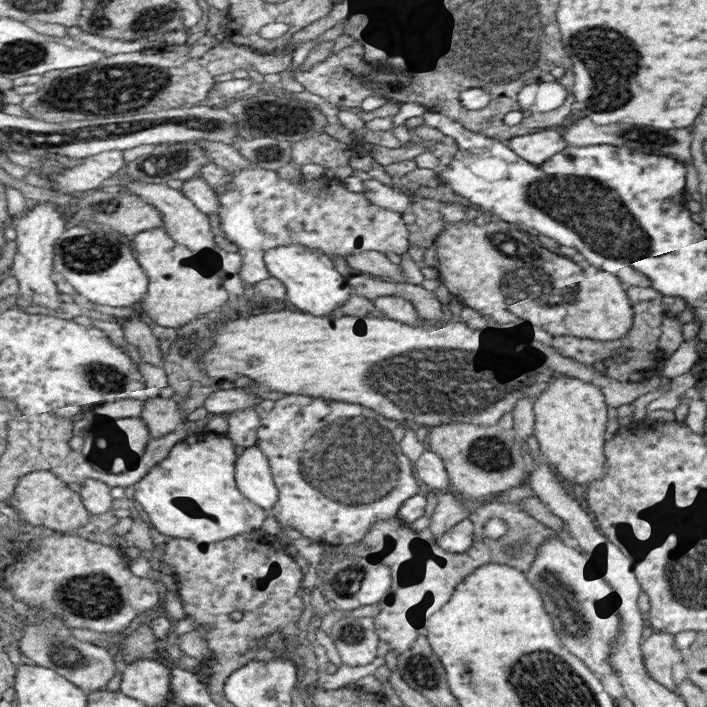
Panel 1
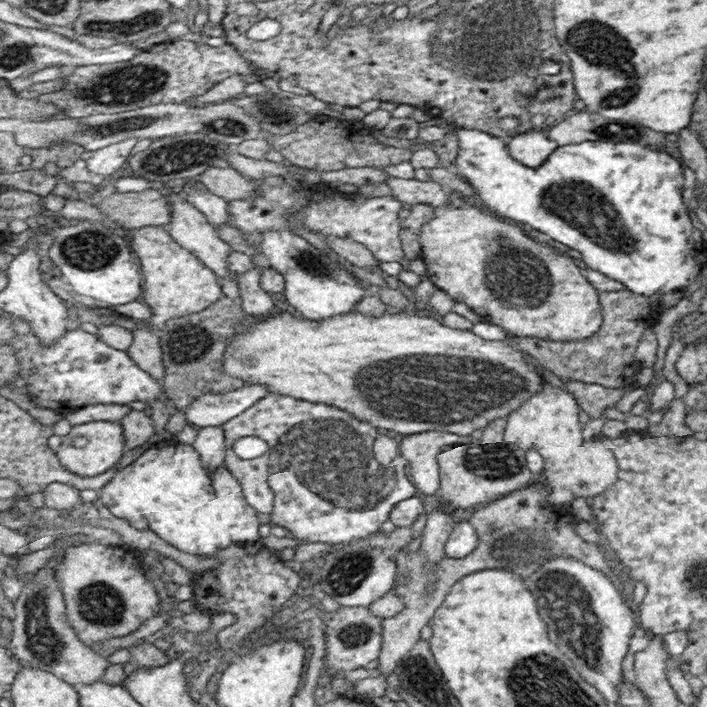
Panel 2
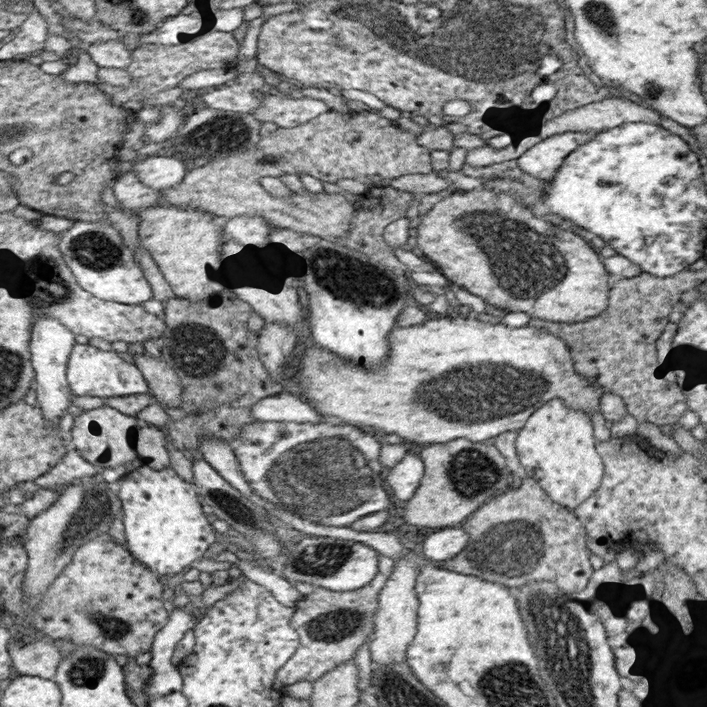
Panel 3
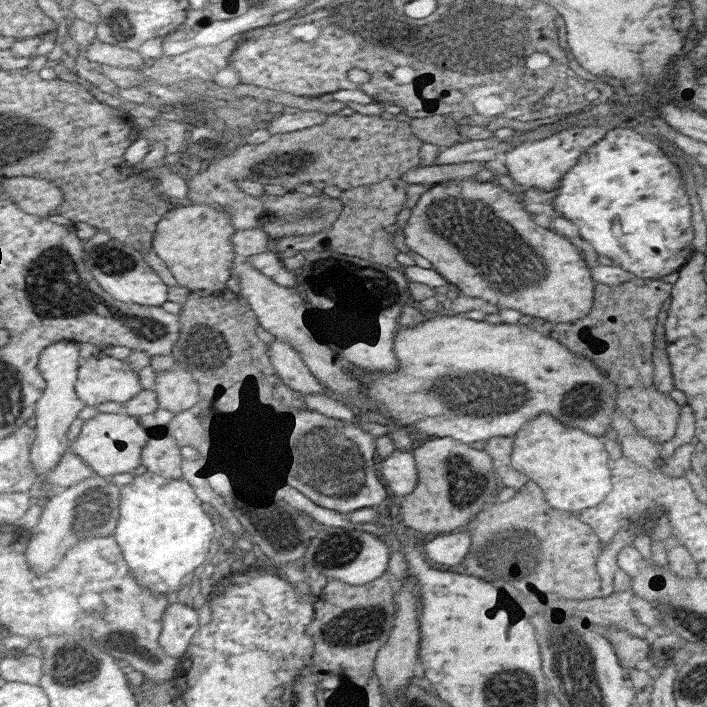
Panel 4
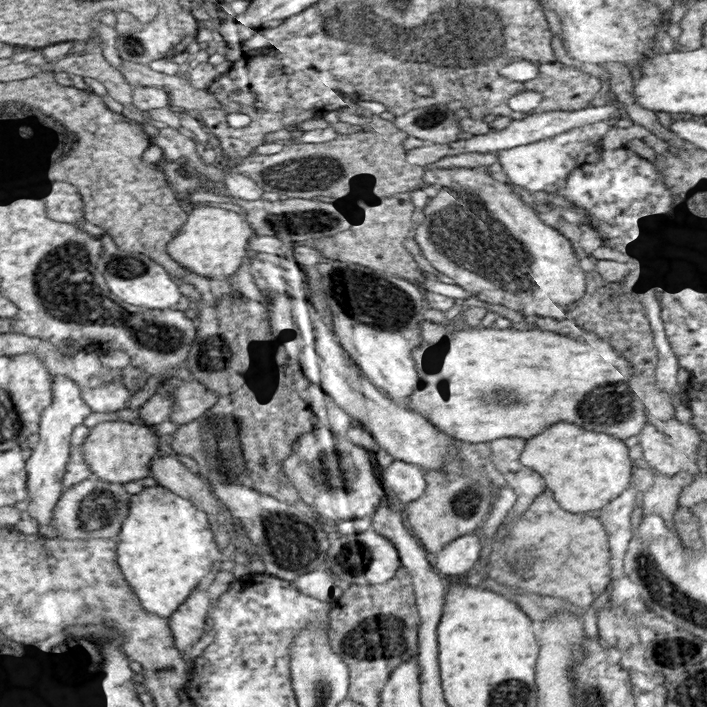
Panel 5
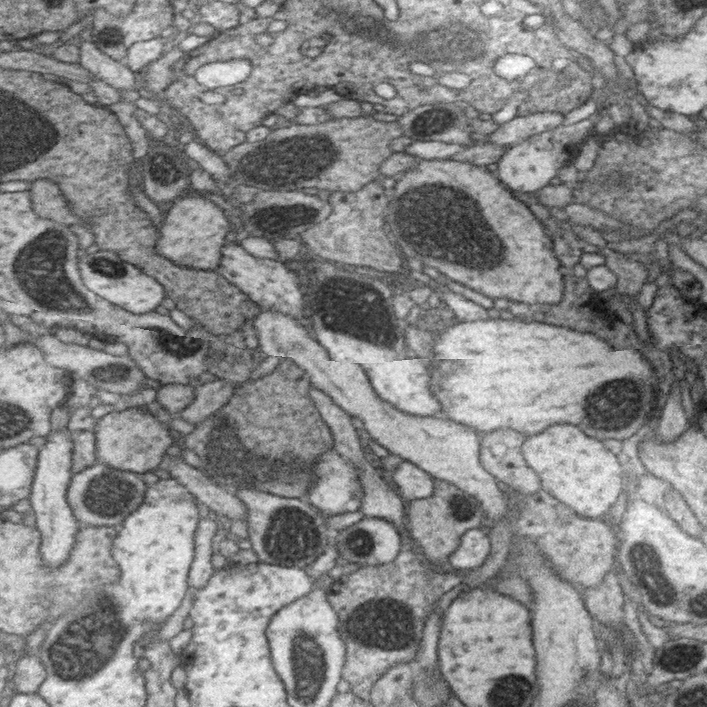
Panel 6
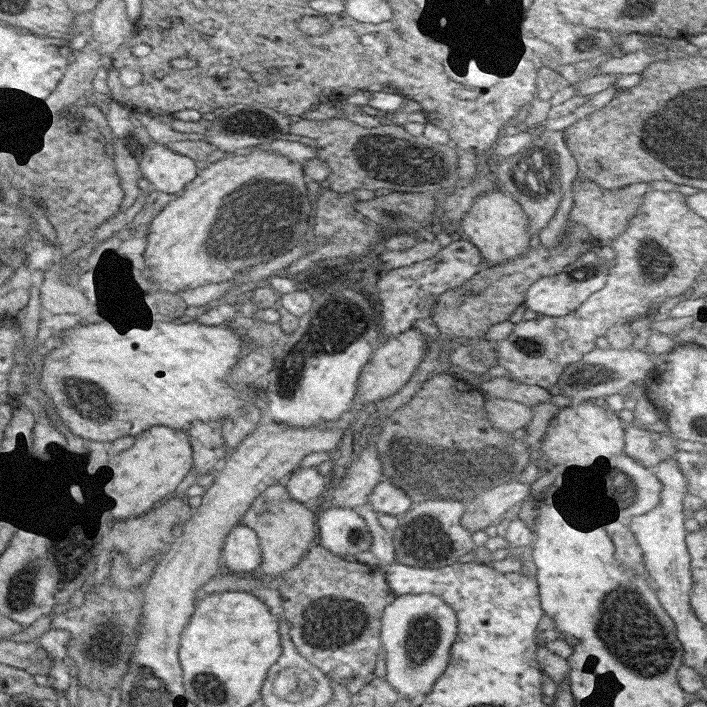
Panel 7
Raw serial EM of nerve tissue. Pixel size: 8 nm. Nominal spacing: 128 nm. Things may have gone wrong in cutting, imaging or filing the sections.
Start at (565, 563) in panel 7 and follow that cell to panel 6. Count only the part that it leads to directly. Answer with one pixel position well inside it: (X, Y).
(93, 684)

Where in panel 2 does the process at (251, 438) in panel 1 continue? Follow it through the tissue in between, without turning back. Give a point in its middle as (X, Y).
(210, 445)

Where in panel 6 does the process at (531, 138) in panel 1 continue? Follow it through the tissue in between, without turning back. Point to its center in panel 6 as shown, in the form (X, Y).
(528, 167)

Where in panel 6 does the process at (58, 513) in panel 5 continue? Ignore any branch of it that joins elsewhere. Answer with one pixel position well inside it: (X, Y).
(102, 496)

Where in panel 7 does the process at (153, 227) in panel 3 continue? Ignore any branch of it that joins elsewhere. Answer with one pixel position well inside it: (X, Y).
(496, 225)

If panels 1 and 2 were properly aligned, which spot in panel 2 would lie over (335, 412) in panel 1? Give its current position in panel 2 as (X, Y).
(310, 417)

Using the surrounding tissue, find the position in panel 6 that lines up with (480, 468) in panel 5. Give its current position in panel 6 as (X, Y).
(482, 469)

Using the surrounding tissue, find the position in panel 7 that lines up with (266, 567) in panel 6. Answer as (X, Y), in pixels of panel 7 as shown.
(452, 566)

